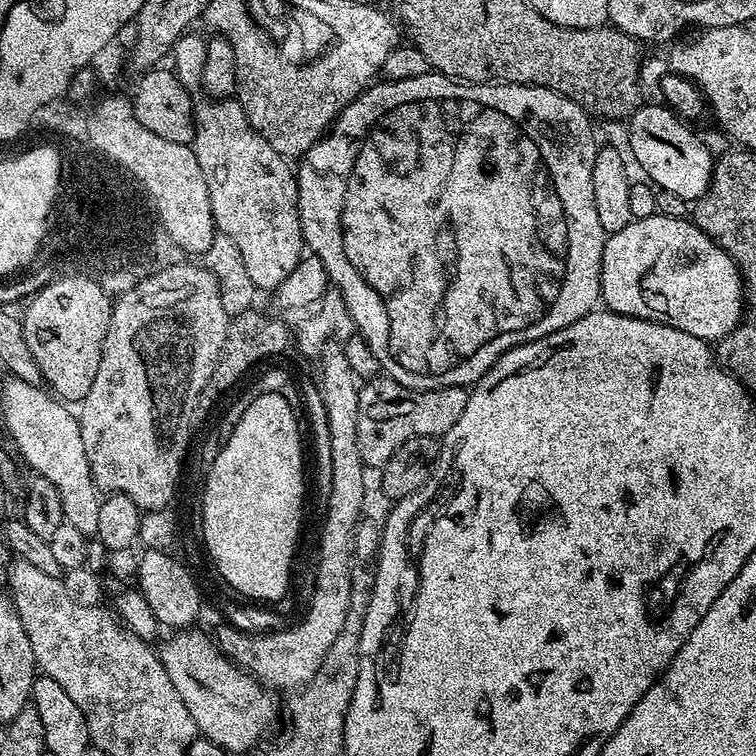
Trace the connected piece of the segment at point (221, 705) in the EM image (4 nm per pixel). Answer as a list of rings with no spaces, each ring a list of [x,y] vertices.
[[[176,630],[164,645],[159,645],[158,655],[166,674],[170,674],[170,682],[174,682],[174,690],[186,702],[186,710],[190,710],[190,718],[194,718],[197,733],[203,739],[222,746],[230,754],[248,752],[272,727],[276,724],[276,700],[271,691],[260,681],[248,675],[243,668],[232,663],[227,656],[223,656],[216,647],[215,639],[197,630]]]

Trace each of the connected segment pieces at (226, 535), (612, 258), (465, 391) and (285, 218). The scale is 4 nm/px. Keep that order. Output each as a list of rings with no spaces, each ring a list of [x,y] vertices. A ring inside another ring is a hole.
[[[277,392],[262,394],[261,397],[254,398],[254,402],[246,408],[242,418],[238,418],[238,426],[234,426],[234,434],[230,434],[229,440],[222,446],[220,452],[211,457],[209,464],[212,465],[208,468],[208,477],[202,480],[202,485],[206,488],[206,539],[208,539],[208,544],[212,544],[214,562],[220,564],[215,575],[219,579],[224,579],[236,591],[233,593],[252,602],[280,600],[289,595],[284,588],[284,576],[292,576],[288,572],[288,556],[292,556],[292,540],[296,542],[296,516],[300,516],[300,447],[296,445],[296,433],[302,430],[302,424],[296,421],[296,413],[298,413],[297,409]]]
[[[659,214],[641,220],[632,219],[622,226],[622,230],[605,239],[600,267],[600,298],[607,311],[657,320],[659,324],[686,330],[686,334],[694,334],[694,338],[709,342],[718,342],[739,326],[746,304],[740,267],[732,255],[715,244],[691,219]]]
[[[381,374],[375,380],[367,381],[360,389],[360,397],[358,398],[358,451],[362,453],[362,462],[369,469],[383,469],[386,462],[390,462],[390,454],[394,454],[394,450],[398,450],[398,446],[402,446],[402,442],[410,442],[410,438],[418,438],[419,436],[443,437],[444,433],[450,430],[450,426],[454,426],[454,422],[458,422],[458,418],[462,418],[462,410],[466,410],[466,402],[468,401],[469,389],[464,386],[454,388],[407,388],[392,379],[387,374]]]
[[[204,99],[208,100],[194,108],[196,134],[190,147],[202,166],[206,190],[210,190],[212,217],[219,235],[227,236],[238,248],[250,282],[260,290],[275,290],[306,252],[293,165],[253,130],[239,100]]]

